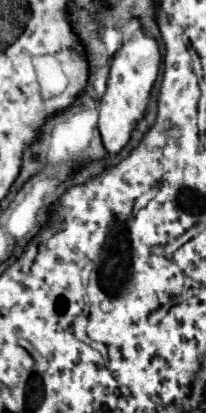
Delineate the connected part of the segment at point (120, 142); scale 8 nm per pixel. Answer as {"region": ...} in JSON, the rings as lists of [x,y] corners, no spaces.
{"region":[[[132,18],[124,28],[124,42],[120,50],[110,60],[106,92],[98,102],[98,112],[100,112],[98,130],[108,154],[118,154],[130,142],[136,124],[146,116],[148,98],[158,78],[160,60],[162,56],[160,56],[158,42],[152,36],[144,34],[142,22],[138,18]]]}

